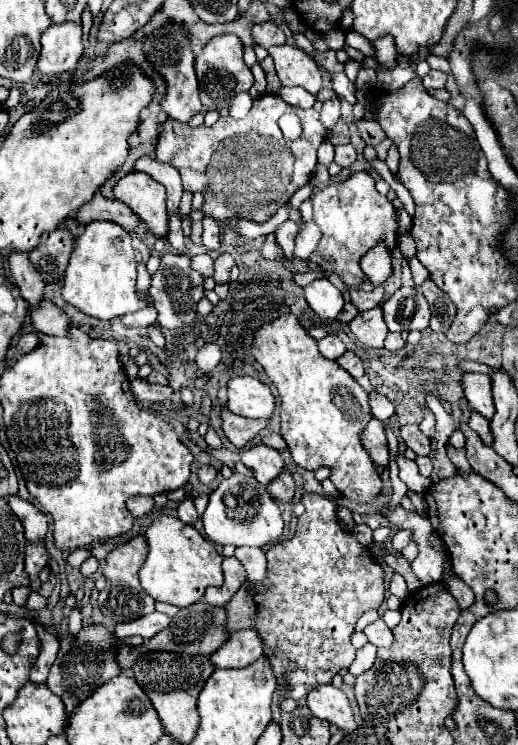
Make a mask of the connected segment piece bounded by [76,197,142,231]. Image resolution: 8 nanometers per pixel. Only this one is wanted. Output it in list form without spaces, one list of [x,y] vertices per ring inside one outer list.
[[[94,197],[92,201],[88,201],[86,205],[80,207],[76,217],[82,223],[82,227],[94,219],[112,221],[112,223],[124,227],[126,231],[136,231],[142,225],[140,217],[136,217],[136,213],[132,213],[132,209],[128,209],[128,205],[124,205],[116,199],[106,199],[106,197]]]

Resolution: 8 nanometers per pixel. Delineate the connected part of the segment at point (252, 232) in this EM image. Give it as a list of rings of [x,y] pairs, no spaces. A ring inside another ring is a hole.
[[[284,204],[278,211],[265,223],[252,223],[246,219],[224,219],[222,221],[222,231],[234,231],[240,237],[246,239],[256,239],[256,237],[266,237],[270,233],[274,233],[275,229],[284,221],[289,219],[288,204]]]

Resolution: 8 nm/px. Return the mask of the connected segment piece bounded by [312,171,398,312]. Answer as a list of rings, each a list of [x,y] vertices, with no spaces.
[[[356,171],[346,181],[332,183],[312,197],[314,223],[320,227],[320,233],[322,233],[322,239],[318,245],[320,267],[324,271],[336,273],[338,277],[344,279],[344,283],[350,288],[351,302],[356,305],[360,312],[380,305],[385,296],[383,284],[378,285],[370,292],[354,288],[362,283],[362,275],[364,275],[360,269],[362,255],[370,247],[374,247],[378,241],[384,241],[390,247],[392,269],[394,269],[392,254],[398,245],[396,209],[392,207],[388,197],[384,197],[376,191],[374,185],[376,185],[376,181],[368,171]]]

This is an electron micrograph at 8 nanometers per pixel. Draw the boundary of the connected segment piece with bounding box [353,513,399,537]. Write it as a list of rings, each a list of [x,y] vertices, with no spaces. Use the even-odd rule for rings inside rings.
[[[358,513],[353,514],[353,519],[357,524],[366,524],[369,526],[372,530],[375,530],[379,527],[389,527],[391,529],[391,536],[394,536],[396,534],[396,531],[399,529],[396,529],[394,525],[390,525],[390,522],[383,517],[380,514],[371,514],[371,515],[360,515]]]

